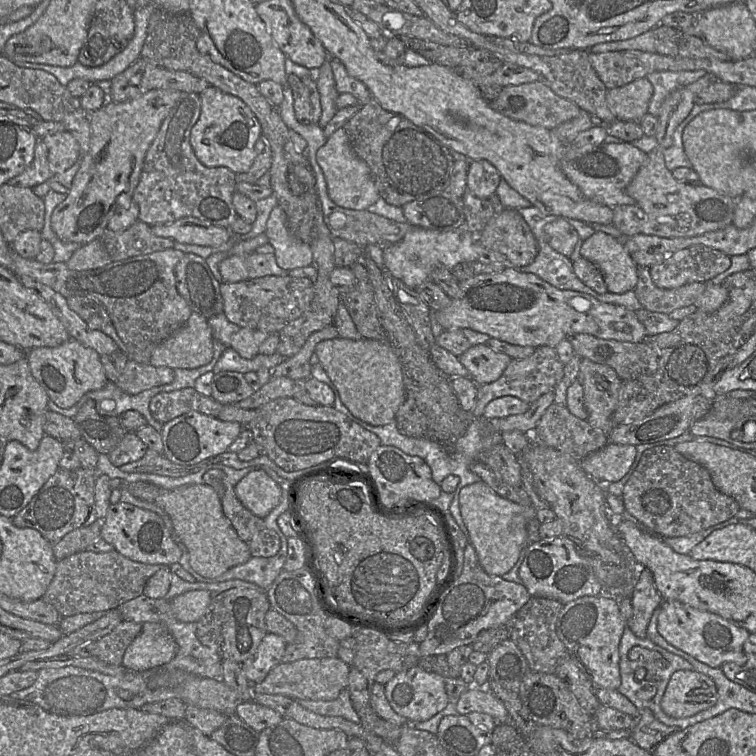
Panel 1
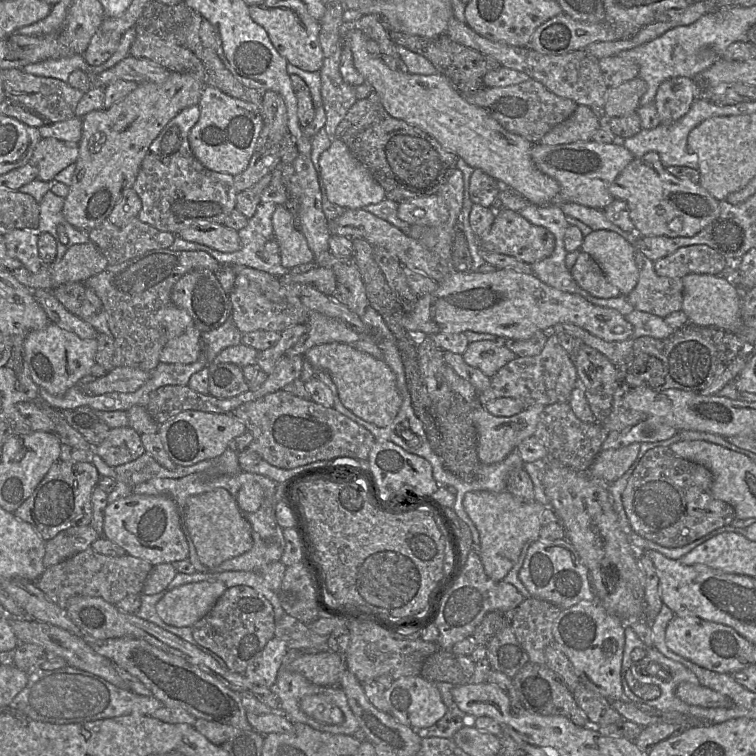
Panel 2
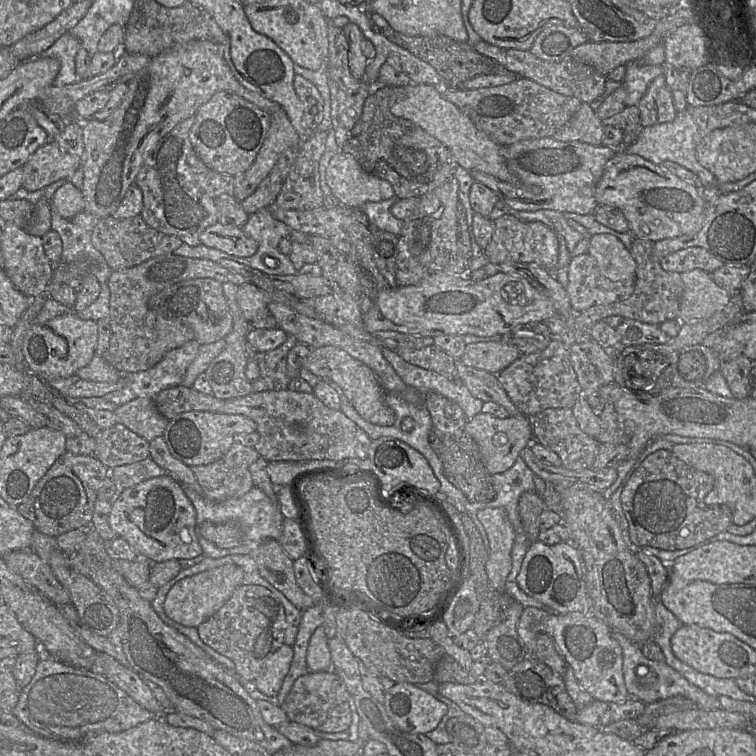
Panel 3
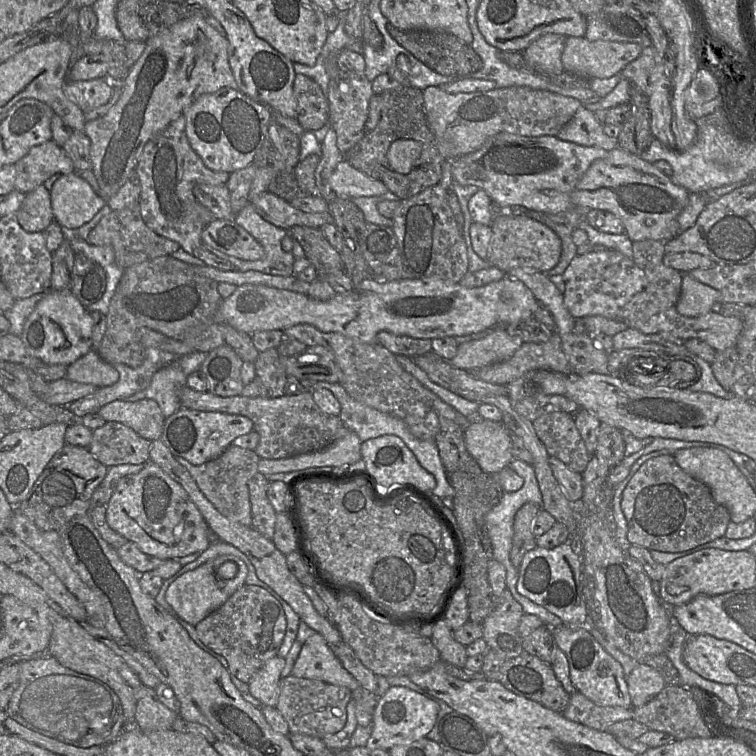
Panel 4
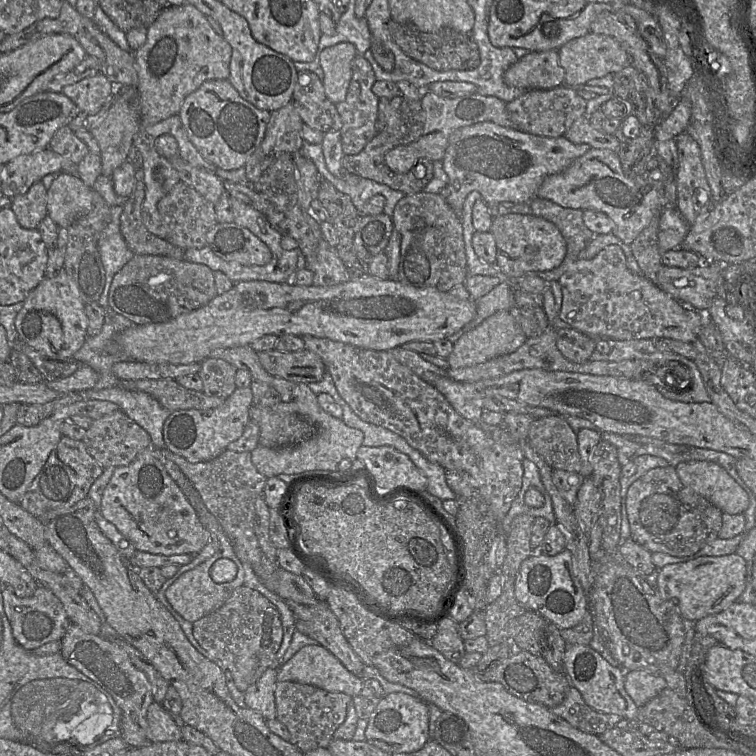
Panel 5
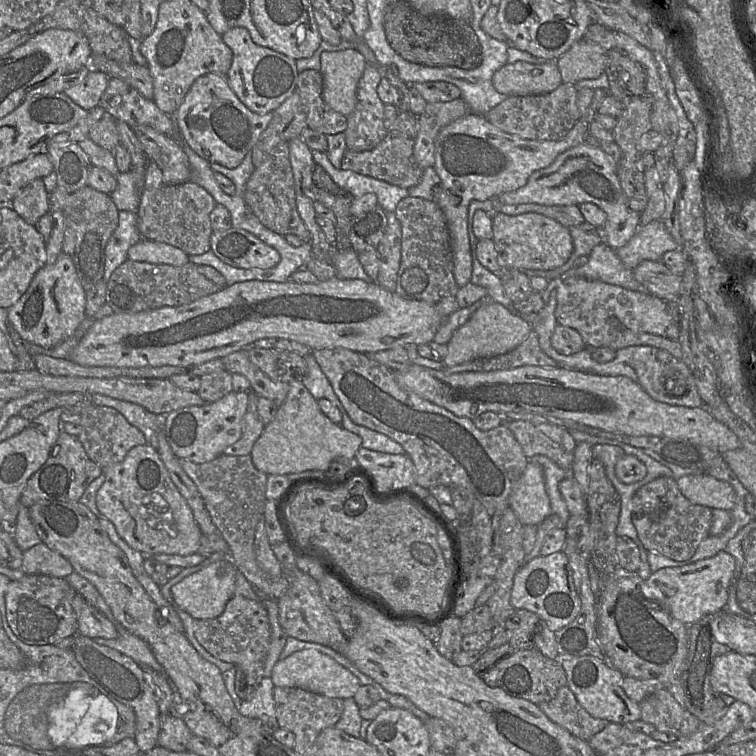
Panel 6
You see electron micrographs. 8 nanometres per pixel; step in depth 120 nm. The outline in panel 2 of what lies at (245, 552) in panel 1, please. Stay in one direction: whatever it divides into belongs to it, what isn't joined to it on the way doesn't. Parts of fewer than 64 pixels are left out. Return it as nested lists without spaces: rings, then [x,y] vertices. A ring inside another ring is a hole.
[[[224,488],[190,496],[181,508],[179,519],[185,537],[192,539],[199,560],[206,566],[218,565],[253,546],[251,524],[239,509],[235,497]]]

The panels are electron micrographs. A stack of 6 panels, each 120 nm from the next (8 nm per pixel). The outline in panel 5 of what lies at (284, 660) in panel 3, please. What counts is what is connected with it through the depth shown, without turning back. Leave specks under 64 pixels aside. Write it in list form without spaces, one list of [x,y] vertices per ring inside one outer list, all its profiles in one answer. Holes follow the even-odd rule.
[[[269,667],[245,692],[246,707],[260,712],[266,720],[277,717],[275,702],[277,672],[277,669]]]

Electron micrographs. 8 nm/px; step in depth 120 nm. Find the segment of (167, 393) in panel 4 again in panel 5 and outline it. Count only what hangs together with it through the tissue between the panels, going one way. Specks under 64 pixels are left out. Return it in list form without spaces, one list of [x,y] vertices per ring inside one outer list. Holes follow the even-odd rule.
[[[120,385],[101,390],[85,390],[85,399],[105,400],[116,403],[120,409],[150,435],[153,449],[166,448],[163,426],[171,411],[163,407],[150,394],[128,390]]]

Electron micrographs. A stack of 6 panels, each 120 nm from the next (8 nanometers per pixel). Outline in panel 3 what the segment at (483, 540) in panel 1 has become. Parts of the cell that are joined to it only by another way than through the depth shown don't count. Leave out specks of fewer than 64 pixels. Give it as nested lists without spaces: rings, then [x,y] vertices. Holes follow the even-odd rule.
[[[483,508],[477,512],[488,538],[489,553],[485,564],[490,585],[504,591],[504,585],[512,568],[511,551],[515,531],[503,508]]]

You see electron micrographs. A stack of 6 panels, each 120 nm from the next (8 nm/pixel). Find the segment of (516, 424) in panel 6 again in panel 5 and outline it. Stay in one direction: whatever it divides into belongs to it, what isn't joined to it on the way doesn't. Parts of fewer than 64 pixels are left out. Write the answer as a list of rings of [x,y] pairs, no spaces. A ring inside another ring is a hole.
[[[550,415],[534,419],[529,427],[528,441],[553,469],[580,472],[581,458],[578,450],[577,432],[570,427],[565,417]]]

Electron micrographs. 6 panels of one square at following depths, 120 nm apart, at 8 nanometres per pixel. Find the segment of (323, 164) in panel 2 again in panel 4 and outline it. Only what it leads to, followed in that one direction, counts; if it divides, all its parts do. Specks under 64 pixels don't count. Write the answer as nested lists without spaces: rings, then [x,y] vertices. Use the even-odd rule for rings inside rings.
[[[345,159],[337,164],[329,183],[338,197],[379,196],[388,191],[383,182],[367,176]]]

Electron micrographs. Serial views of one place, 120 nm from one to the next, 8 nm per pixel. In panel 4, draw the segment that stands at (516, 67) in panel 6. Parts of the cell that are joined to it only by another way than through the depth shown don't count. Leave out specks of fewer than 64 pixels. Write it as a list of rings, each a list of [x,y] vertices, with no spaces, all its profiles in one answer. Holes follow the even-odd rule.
[[[544,34],[534,40],[522,53],[530,69],[548,76],[564,71],[561,56],[566,37],[560,34]]]

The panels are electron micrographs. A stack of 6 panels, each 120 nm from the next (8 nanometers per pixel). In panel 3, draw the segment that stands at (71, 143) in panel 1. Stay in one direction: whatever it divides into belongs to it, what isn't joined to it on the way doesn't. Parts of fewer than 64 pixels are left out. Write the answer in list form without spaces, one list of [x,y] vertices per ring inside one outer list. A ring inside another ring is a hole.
[[[50,139],[40,146],[22,166],[22,187],[29,191],[43,189],[67,178],[80,169],[81,158],[70,154]]]

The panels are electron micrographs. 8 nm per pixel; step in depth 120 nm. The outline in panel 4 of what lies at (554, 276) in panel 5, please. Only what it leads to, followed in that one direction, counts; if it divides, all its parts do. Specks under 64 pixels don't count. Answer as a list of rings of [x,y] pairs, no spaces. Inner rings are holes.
[[[573,208],[559,213],[539,212],[528,210],[524,214],[535,219],[552,229],[560,238],[562,244],[561,256],[557,265],[546,273],[546,275],[562,275],[572,259],[577,255],[577,246],[573,242],[572,233],[578,228],[584,219],[584,211]]]

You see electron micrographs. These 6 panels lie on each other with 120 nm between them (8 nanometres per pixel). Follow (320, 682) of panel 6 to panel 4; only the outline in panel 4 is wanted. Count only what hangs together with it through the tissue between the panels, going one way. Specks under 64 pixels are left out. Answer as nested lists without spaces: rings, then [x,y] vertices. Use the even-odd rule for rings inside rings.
[[[317,632],[304,642],[290,675],[344,686],[351,691],[360,686]]]

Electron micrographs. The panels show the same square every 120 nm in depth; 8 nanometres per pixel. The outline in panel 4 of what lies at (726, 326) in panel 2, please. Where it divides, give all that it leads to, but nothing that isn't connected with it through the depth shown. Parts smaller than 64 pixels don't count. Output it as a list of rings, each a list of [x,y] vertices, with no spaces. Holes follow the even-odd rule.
[[[682,273],[681,293],[675,305],[680,315],[702,316],[720,304],[720,293],[716,289],[697,281],[688,273]]]

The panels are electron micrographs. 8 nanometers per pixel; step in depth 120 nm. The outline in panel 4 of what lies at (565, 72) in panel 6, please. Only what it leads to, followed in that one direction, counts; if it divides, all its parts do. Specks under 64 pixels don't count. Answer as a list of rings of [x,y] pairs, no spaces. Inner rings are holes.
[[[566,37],[561,60],[567,72],[585,79],[603,79],[619,74],[641,52],[637,43]]]

